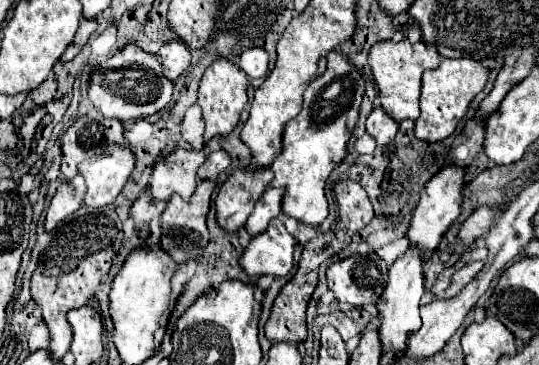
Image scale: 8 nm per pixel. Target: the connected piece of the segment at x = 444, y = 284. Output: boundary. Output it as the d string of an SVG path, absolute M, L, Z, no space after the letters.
M479 241L469 253L465 253L465 257L461 257L453 267L445 269L439 275L439 279L433 285L433 293L439 299L455 297L465 285L469 285L469 281L473 281L473 277L477 277L477 273L485 265L487 255L489 255L487 245L483 241Z

